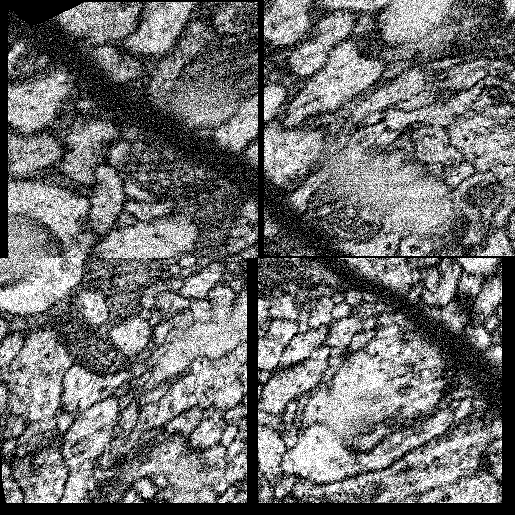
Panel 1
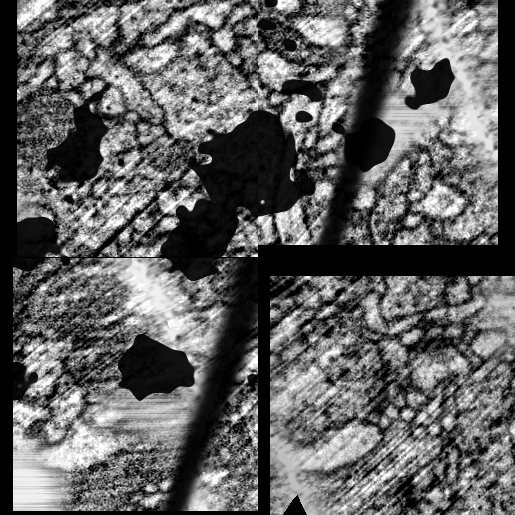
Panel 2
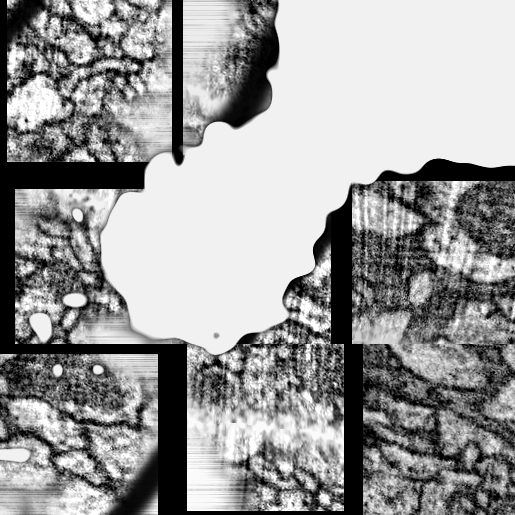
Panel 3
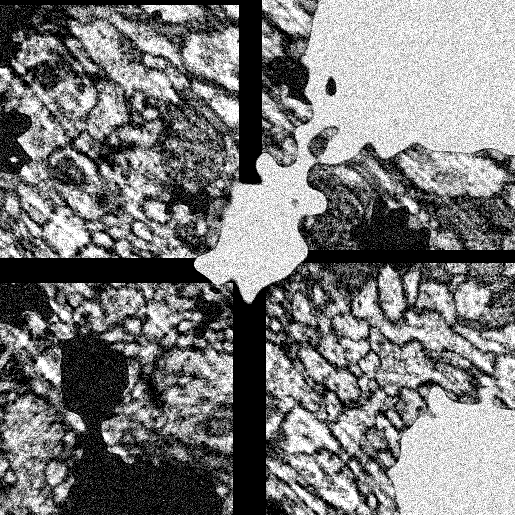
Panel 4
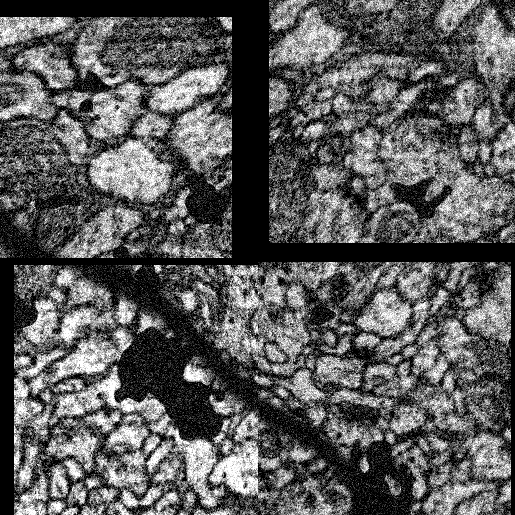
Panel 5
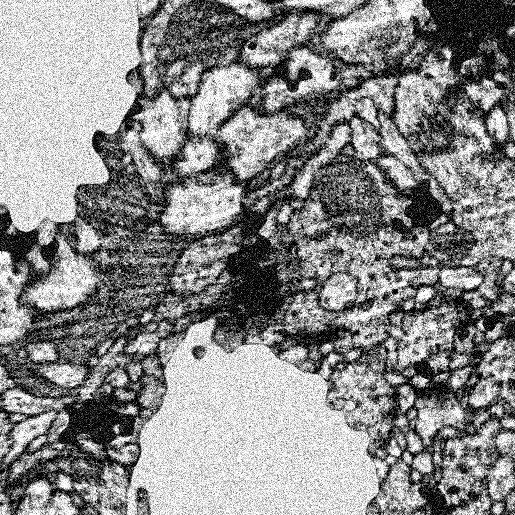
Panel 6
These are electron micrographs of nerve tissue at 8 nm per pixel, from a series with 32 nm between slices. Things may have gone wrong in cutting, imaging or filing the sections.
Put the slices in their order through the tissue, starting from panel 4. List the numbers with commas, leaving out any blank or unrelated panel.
4, 5, 1, 3, 2, 6

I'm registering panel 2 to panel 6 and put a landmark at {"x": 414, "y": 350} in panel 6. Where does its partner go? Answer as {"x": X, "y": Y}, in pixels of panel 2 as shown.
{"x": 399, "y": 306}

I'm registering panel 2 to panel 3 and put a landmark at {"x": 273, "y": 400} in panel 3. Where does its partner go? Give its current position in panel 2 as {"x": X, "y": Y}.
{"x": 113, "y": 170}

